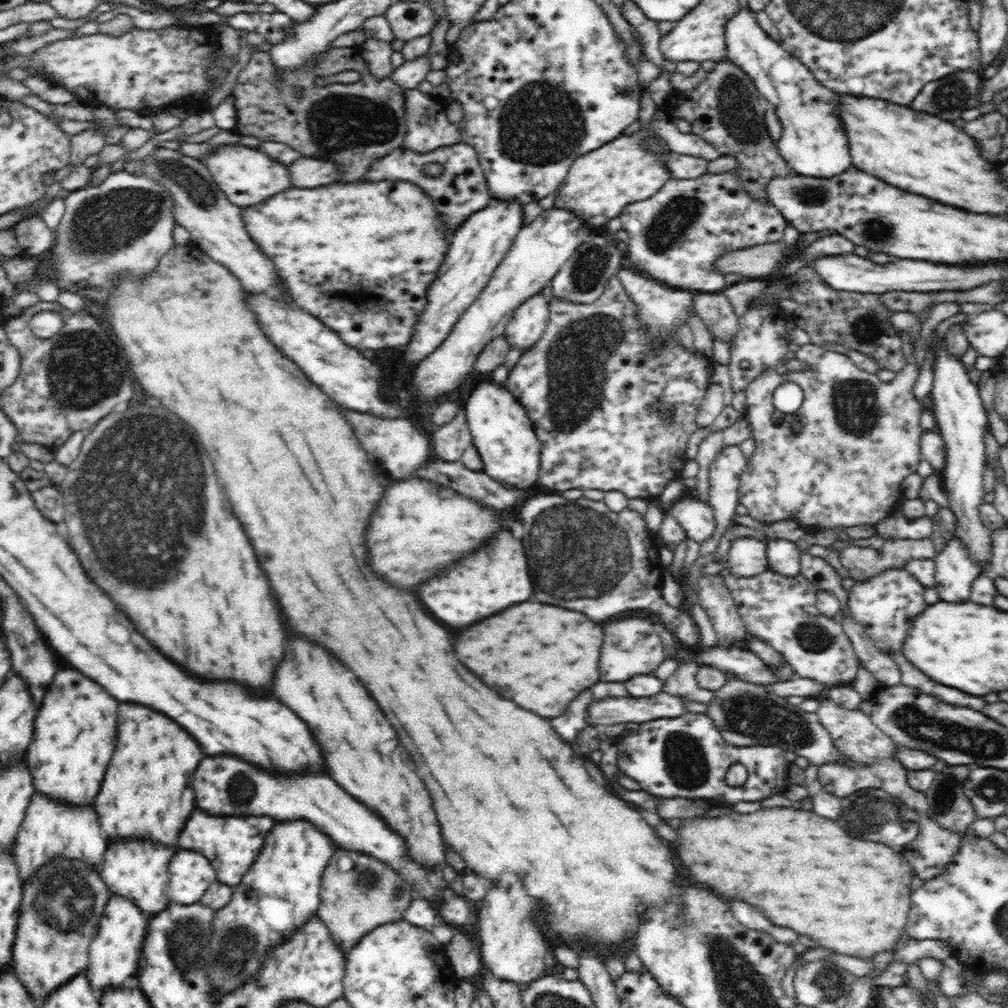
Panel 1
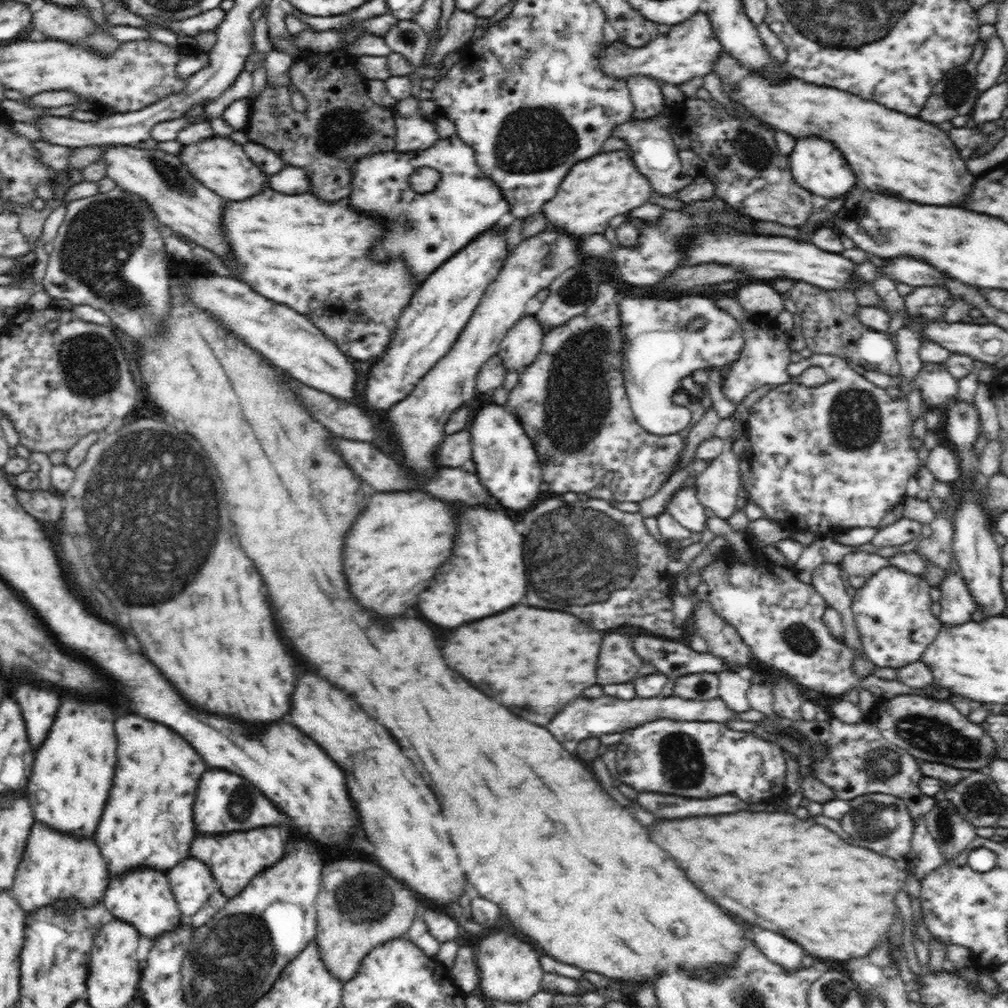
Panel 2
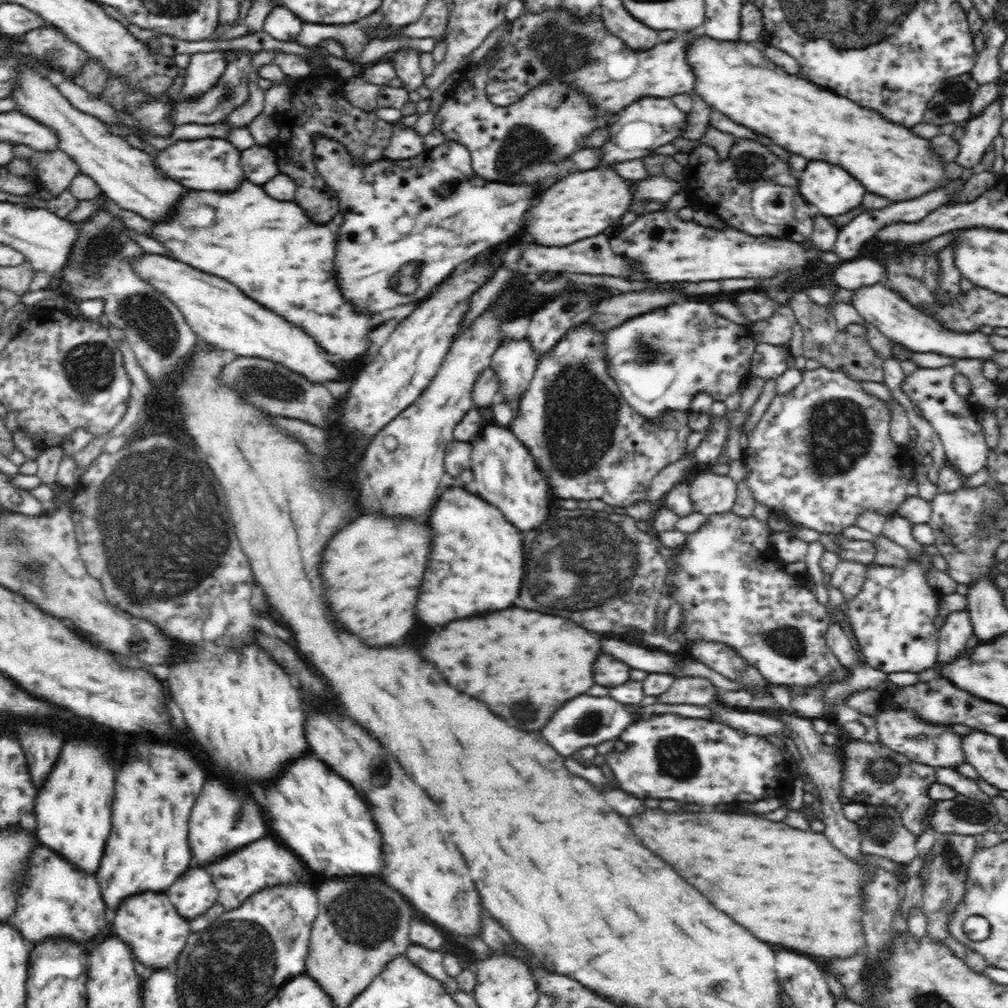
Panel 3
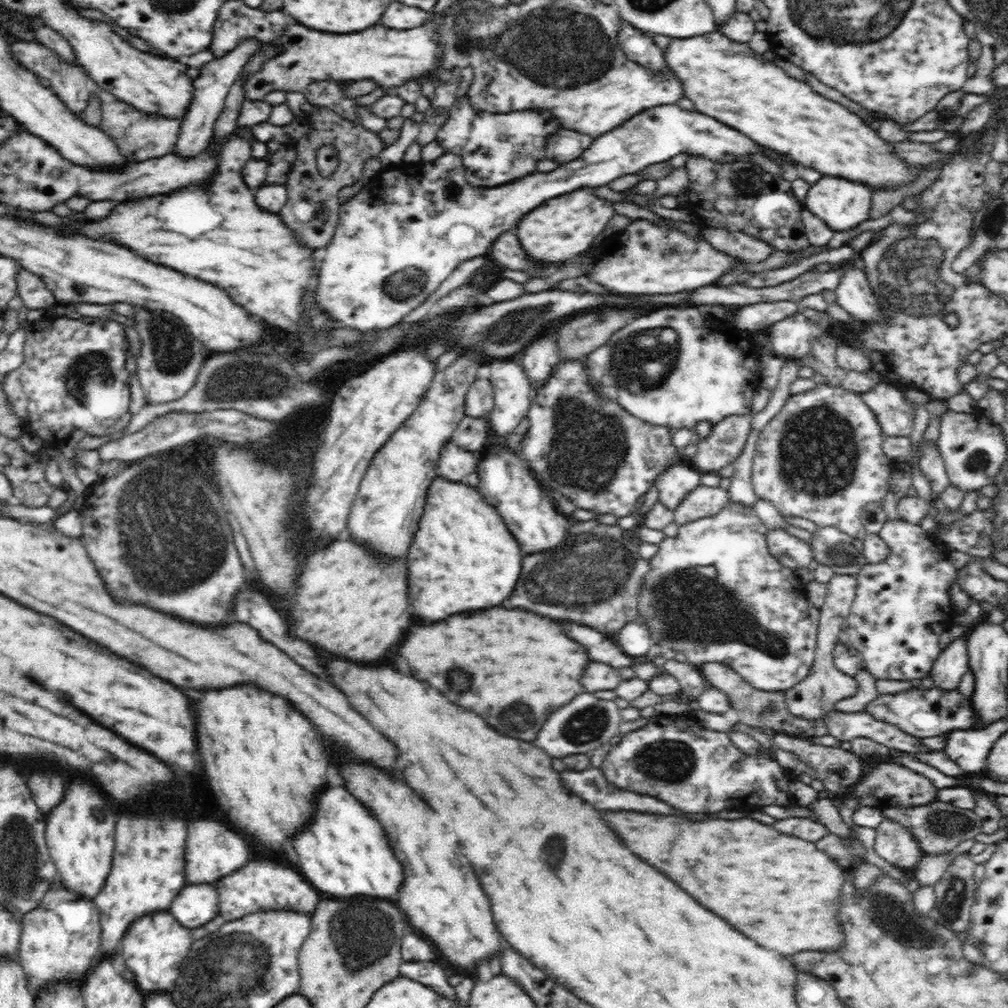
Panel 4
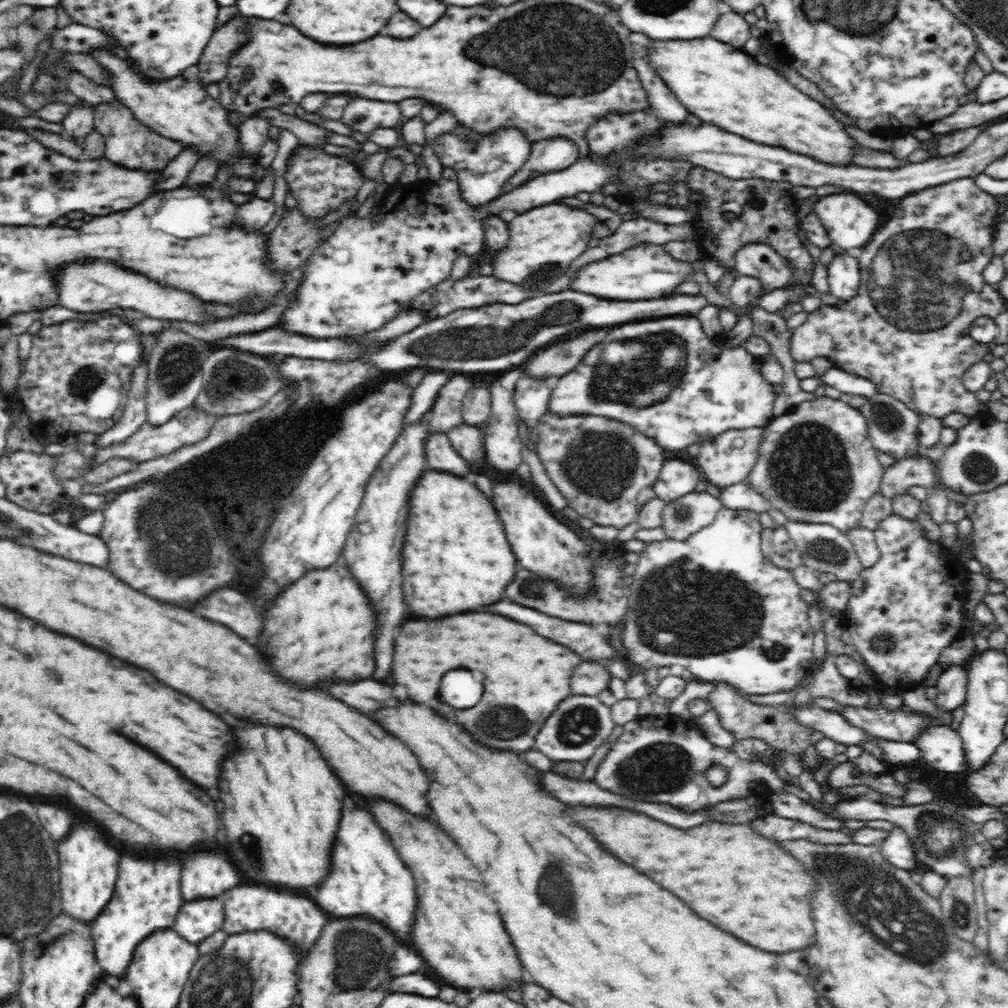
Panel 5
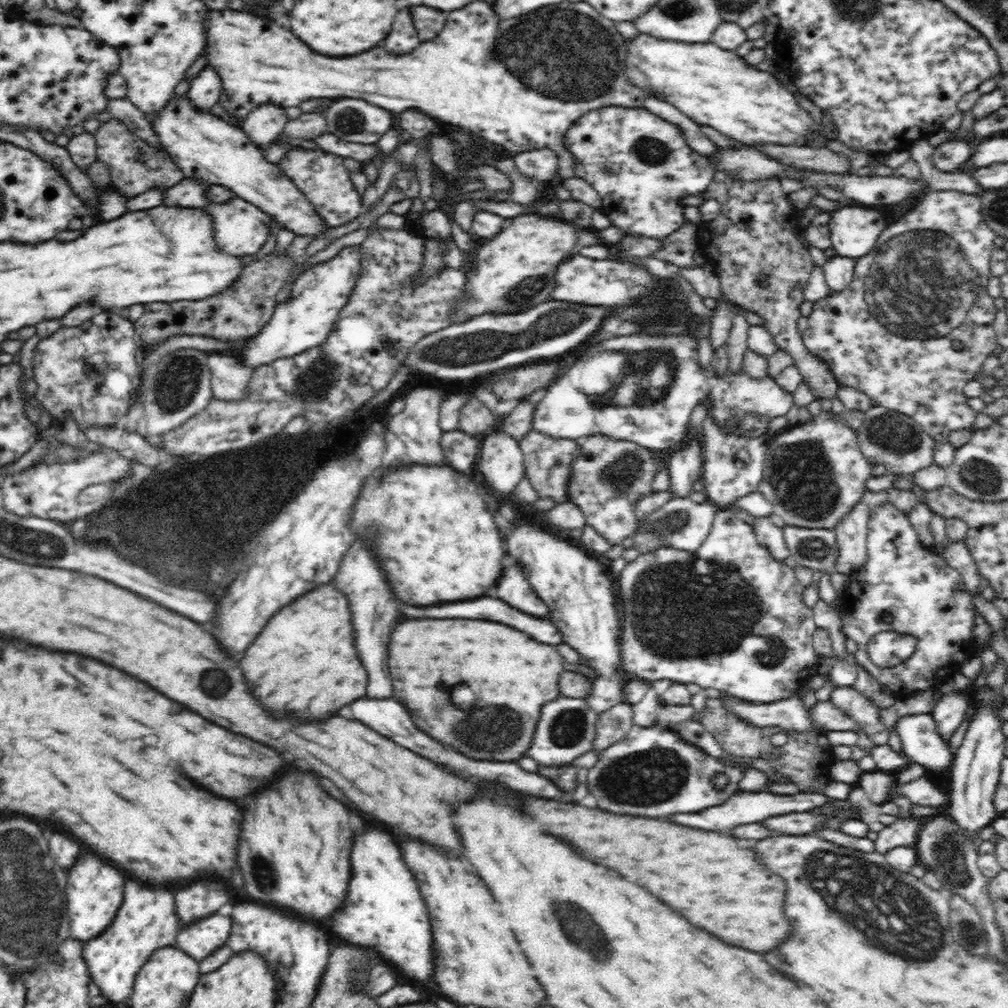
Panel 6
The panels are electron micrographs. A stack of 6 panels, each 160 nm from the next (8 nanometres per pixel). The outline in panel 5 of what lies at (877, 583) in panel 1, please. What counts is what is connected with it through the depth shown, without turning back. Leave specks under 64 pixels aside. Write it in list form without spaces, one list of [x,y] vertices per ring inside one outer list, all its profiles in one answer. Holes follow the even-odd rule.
[[[892,513],[878,523],[873,533],[880,556],[876,564],[862,569],[858,578],[850,582],[850,598],[841,615],[843,627],[850,633],[851,645],[862,656],[867,671],[876,672],[882,682],[888,682],[890,678],[922,681],[933,664],[940,664],[938,658],[942,650],[964,634],[962,598],[956,594],[955,587],[966,584],[968,574],[972,572],[961,568],[954,555],[948,555],[950,549],[929,540],[915,519]],[[876,638],[889,640],[888,650],[874,648],[872,640]]]

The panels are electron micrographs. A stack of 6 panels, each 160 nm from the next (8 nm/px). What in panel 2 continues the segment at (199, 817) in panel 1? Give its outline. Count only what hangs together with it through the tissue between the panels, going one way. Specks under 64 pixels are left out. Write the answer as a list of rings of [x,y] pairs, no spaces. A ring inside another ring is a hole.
[[[260,826],[255,830],[217,836],[195,835],[190,846],[190,857],[204,862],[217,882],[218,890],[229,900],[240,895],[245,886],[260,872],[275,866],[286,854],[287,842],[284,829]]]

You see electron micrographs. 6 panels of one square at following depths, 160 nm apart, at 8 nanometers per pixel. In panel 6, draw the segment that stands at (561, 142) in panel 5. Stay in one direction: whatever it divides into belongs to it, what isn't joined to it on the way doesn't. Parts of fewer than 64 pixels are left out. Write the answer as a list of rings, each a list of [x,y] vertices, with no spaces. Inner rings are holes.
[[[550,149],[516,153],[513,159],[524,176],[545,182],[550,182],[558,177],[558,153],[554,153]]]

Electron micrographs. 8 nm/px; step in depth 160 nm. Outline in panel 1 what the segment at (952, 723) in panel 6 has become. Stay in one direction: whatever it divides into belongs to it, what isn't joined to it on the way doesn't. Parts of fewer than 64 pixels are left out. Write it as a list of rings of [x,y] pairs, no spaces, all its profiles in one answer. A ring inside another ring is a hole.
[[[957,534],[951,541],[946,539],[945,547],[936,554],[934,560],[935,583],[933,587],[938,591],[939,600],[968,602],[972,581],[981,574],[982,570],[979,564],[969,557],[967,548]]]

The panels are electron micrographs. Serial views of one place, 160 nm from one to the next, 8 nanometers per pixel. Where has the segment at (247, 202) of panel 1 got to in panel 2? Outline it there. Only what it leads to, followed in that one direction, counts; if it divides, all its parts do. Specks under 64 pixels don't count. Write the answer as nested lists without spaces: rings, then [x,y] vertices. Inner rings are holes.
[[[214,136],[196,144],[184,145],[177,156],[196,180],[226,200],[246,200],[256,192],[270,188],[269,174],[262,172],[251,161],[243,146],[227,137]]]

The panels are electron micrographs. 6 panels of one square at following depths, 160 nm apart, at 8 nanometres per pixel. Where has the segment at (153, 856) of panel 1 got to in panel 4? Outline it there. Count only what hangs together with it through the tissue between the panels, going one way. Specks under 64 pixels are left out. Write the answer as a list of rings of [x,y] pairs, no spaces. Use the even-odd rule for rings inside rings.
[[[160,910],[146,914],[128,926],[120,944],[126,969],[134,973],[136,984],[144,994],[170,992],[176,978],[180,976],[184,959],[188,957],[195,940],[190,928],[182,926],[170,911]]]

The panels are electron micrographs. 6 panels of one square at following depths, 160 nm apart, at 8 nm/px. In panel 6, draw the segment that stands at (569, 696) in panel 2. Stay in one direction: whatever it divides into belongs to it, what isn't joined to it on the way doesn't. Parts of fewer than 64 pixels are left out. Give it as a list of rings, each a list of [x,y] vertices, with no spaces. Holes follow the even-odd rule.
[[[408,620],[392,630],[388,642],[394,698],[406,706],[412,714],[412,722],[420,726],[422,732],[474,760],[512,762],[530,748],[542,704],[560,697],[558,674],[562,674],[562,664],[562,656],[550,644],[536,642],[520,630],[486,620]],[[462,682],[482,686],[482,694],[470,708],[458,710],[450,702],[450,690]]]

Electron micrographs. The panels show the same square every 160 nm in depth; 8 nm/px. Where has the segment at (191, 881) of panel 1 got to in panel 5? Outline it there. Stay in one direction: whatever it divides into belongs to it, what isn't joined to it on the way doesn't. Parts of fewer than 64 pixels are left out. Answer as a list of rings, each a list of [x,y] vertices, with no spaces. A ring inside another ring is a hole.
[[[197,899],[184,903],[174,920],[173,929],[192,944],[200,944],[203,939],[222,930],[224,908],[220,900]]]

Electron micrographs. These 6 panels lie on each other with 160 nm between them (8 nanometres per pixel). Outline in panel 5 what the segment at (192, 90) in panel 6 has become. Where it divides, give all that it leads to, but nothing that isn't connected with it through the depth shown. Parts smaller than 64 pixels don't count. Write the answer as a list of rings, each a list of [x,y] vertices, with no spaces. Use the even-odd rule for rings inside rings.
[[[239,14],[231,18],[224,26],[214,30],[197,64],[198,82],[203,86],[210,82],[217,84],[226,76],[230,58],[246,42],[245,26],[248,26],[248,17]]]

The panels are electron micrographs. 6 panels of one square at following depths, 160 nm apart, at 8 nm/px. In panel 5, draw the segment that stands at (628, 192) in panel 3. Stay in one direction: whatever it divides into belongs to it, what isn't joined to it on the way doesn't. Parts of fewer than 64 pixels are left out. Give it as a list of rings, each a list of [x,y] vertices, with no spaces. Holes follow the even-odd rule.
[[[562,202],[550,203],[528,210],[519,214],[514,220],[508,222],[510,240],[506,248],[496,252],[492,259],[493,272],[491,276],[498,280],[513,282],[518,286],[524,286],[524,290],[546,290],[552,282],[555,282],[568,270],[572,261],[576,260],[583,252],[588,250],[588,242],[594,238],[592,228],[598,219],[582,209],[573,209]]]

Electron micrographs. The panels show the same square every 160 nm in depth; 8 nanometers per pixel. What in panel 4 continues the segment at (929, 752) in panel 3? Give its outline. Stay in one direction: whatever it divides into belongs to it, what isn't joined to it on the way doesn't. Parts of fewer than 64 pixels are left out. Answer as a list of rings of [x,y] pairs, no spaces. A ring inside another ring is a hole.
[[[832,710],[821,718],[826,724],[828,734],[841,742],[850,742],[852,738],[871,738],[878,744],[900,752],[920,753],[933,752],[923,746],[922,738],[906,734],[890,722],[882,722],[865,710],[853,713],[843,713]]]

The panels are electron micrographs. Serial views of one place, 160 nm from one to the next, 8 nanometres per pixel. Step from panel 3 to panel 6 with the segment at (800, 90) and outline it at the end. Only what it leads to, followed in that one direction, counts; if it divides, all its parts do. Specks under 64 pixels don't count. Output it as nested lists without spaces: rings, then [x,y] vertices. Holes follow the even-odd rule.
[[[640,34],[628,42],[628,82],[648,96],[652,94],[672,102],[672,106],[698,124],[712,126],[742,144],[754,144],[758,140],[758,144],[802,146],[813,141],[806,138],[812,132],[824,137],[826,130],[822,131],[808,112],[798,106],[791,92],[778,86],[772,73],[754,68],[736,50],[722,50],[713,43],[664,42],[648,34]]]

